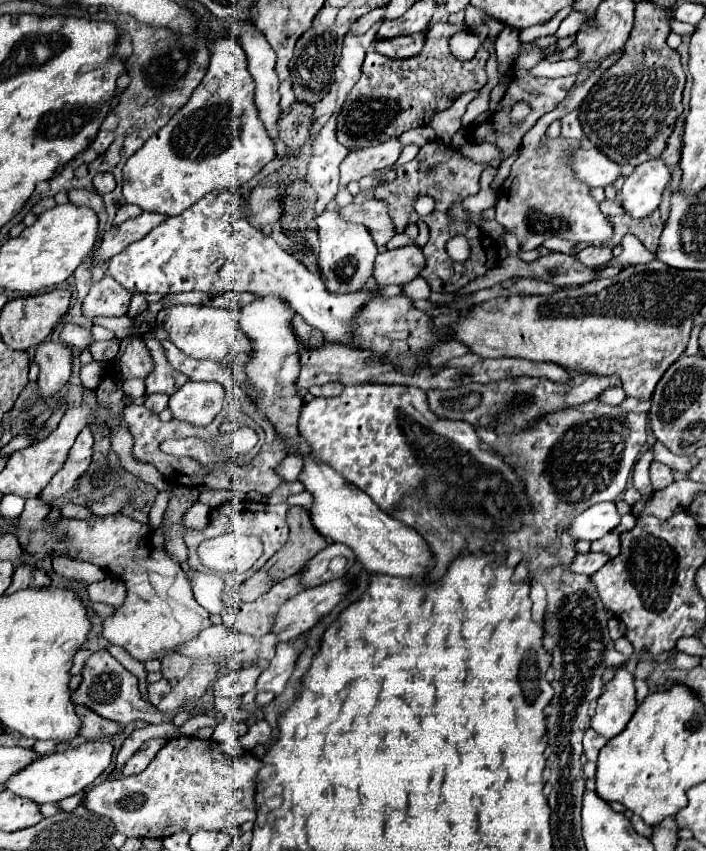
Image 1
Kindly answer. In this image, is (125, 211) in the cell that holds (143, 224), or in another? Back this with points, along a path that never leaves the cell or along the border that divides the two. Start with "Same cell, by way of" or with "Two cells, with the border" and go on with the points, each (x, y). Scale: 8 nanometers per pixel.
Two cells, with the border (113, 226), (121, 225), (122, 223), (128, 221), (128, 219), (138, 217), (138, 215), (141, 215), (143, 213), (143, 211)

